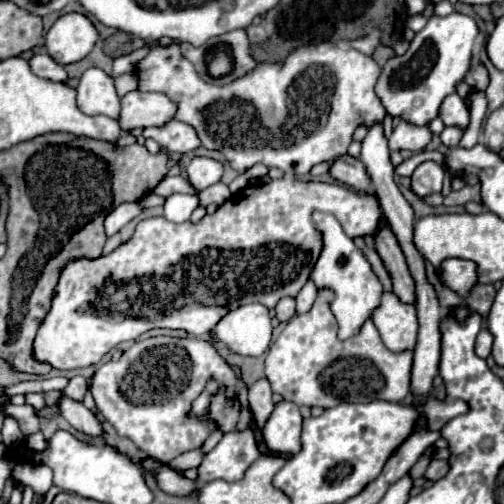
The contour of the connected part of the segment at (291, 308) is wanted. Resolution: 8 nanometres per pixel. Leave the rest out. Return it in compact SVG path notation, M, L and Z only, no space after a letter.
M282 298L276 304L276 318L280 322L288 322L294 314L296 314L296 302L294 302L294 298Z

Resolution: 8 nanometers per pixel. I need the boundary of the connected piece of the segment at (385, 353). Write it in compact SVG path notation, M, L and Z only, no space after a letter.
M318 290L318 298L308 314L296 314L282 334L272 342L266 352L266 376L272 384L272 392L284 396L284 400L294 402L298 406L338 406L340 402L374 402L374 400L388 400L388 402L402 402L410 394L410 368L412 368L412 352L390 352L376 330L376 326L368 320L360 334L340 342L336 338L336 320L330 312L328 302L332 300L330 290Z

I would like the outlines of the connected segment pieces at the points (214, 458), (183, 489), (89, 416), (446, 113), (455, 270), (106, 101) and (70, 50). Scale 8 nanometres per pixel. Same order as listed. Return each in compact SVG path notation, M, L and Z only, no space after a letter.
M246 428L242 432L228 432L216 444L216 448L202 458L196 482L204 484L218 478L226 482L236 482L244 478L248 466L252 466L258 456L260 452L252 428Z
M146 456L140 460L140 466L154 474L160 490L164 490L166 494L174 494L174 496L190 496L198 490L196 482L194 480L188 480L184 474L180 474L178 470L170 468L168 464L162 464L160 460L152 458L152 456Z
M62 396L60 402L58 402L58 408L62 412L62 416L80 432L84 432L86 436L102 436L104 434L104 428L102 424L98 422L98 418L82 404L82 402L74 402L70 400L68 396Z
M450 94L440 108L440 118L446 126L460 126L460 130L466 130L470 124L470 110L458 94Z
M448 258L448 262L440 266L440 282L460 298L466 298L478 284L476 266L472 266L472 262L464 262L462 258Z
M88 68L80 84L76 88L78 92L78 106L84 110L84 114L104 114L110 118L120 118L120 98L116 94L112 76L108 76L100 68Z
M72 12L60 16L46 34L46 52L58 64L82 60L96 44L98 30L88 16Z

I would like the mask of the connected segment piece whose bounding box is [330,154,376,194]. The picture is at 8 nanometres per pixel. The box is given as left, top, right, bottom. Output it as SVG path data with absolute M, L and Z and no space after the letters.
M344 154L344 156L336 158L330 172L338 182L342 182L346 186L362 190L366 194L376 194L372 190L372 182L368 182L368 172L364 170L364 164L350 154Z

